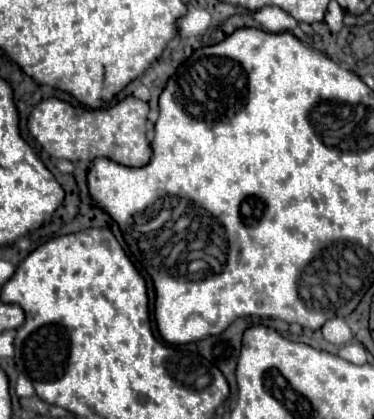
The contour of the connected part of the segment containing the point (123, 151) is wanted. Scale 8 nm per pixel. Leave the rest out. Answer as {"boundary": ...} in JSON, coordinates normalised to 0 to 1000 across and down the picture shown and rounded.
{"boundary":[[[337,229],[305,253],[262,263],[193,253],[182,243],[128,234],[112,239],[75,277],[75,315],[139,377],[171,377],[187,387],[246,387],[251,377],[278,372],[326,396],[369,401],[396,391],[406,372],[401,344],[390,334],[390,272],[396,248],[358,229]]]}

